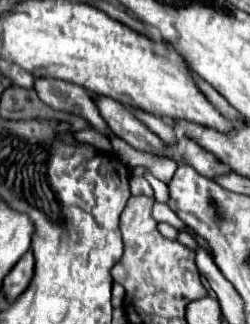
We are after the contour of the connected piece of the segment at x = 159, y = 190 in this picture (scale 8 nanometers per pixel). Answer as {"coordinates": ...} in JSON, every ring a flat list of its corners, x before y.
{"coordinates":[[146,170,144,178,146,178,146,180,150,182,150,186,154,188,154,198,156,198,158,202,166,202,166,200,168,200,168,186,166,186,164,182,160,182,150,170]]}

